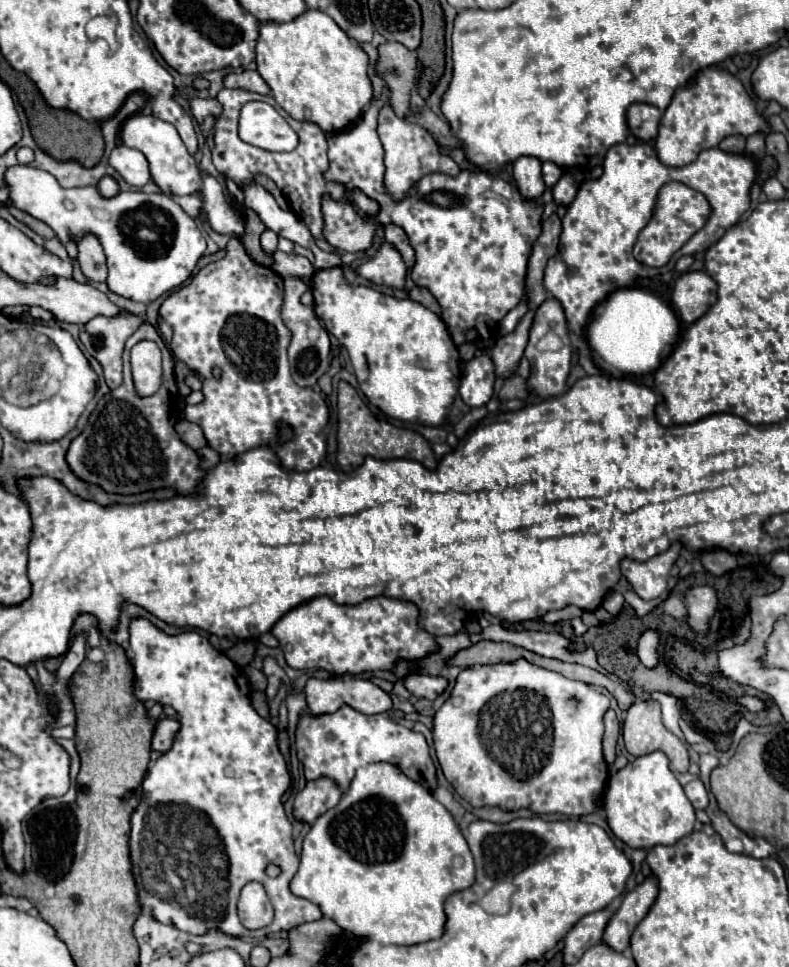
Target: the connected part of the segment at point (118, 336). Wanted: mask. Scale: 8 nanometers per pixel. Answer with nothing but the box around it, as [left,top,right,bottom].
[79,310,141,390]

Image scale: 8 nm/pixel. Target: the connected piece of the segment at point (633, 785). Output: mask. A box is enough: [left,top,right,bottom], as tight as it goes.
[603,752,695,850]

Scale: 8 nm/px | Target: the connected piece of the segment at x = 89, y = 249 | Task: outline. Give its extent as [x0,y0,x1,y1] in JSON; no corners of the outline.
[77,234,107,282]

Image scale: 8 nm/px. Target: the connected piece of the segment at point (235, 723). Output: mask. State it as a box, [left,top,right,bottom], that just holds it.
[129,616,321,938]

